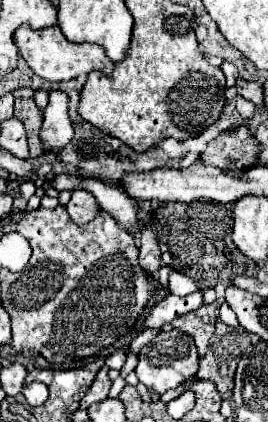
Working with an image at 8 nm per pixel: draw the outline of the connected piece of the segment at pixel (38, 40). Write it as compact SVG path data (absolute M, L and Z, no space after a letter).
M28 25L20 27L20 55L28 63L28 67L48 81L68 81L76 79L80 73L90 73L94 69L104 71L106 75L112 73L114 63L108 59L104 47L96 43L70 43L60 27L46 27L46 29L32 29Z

